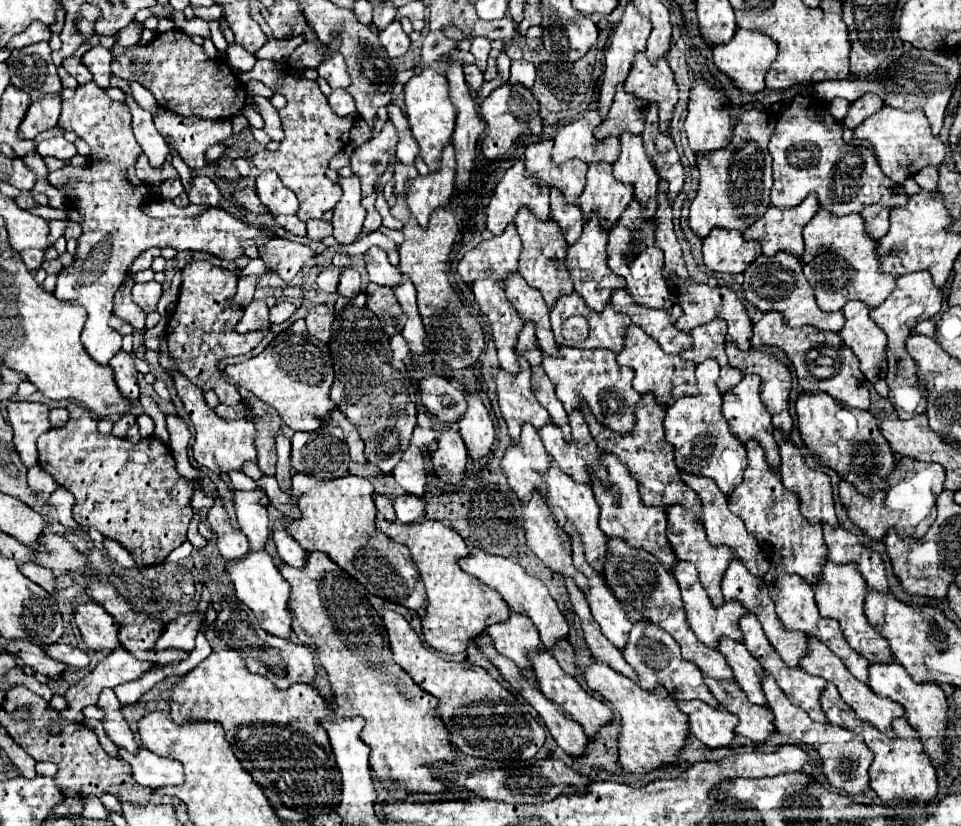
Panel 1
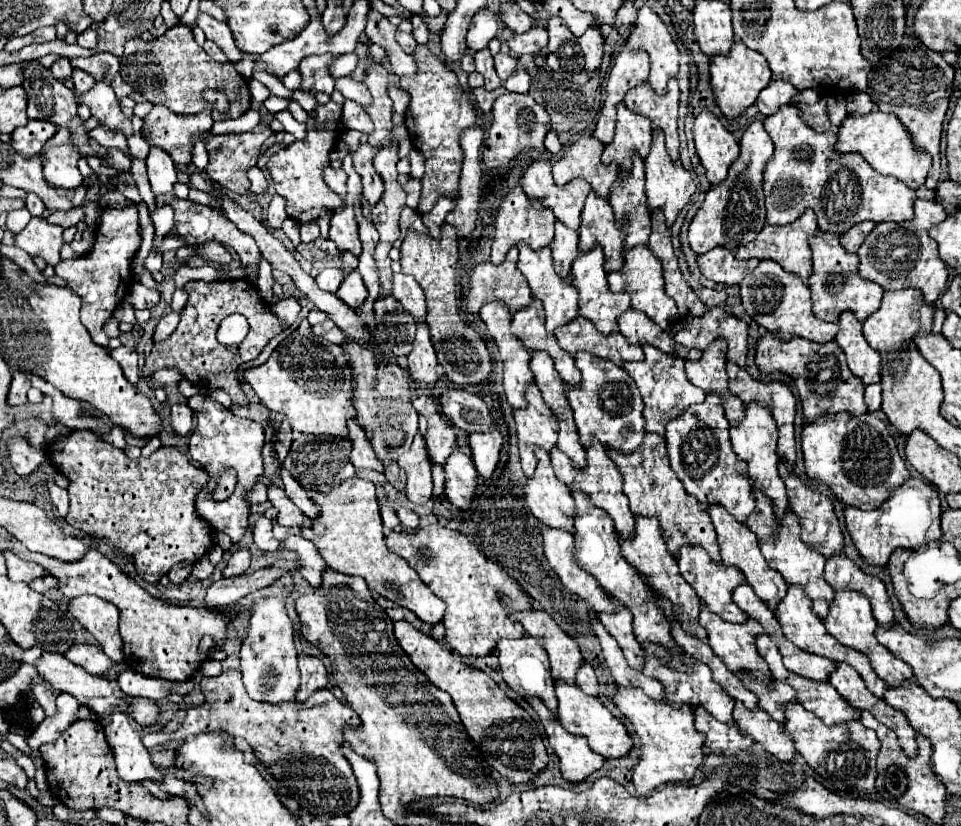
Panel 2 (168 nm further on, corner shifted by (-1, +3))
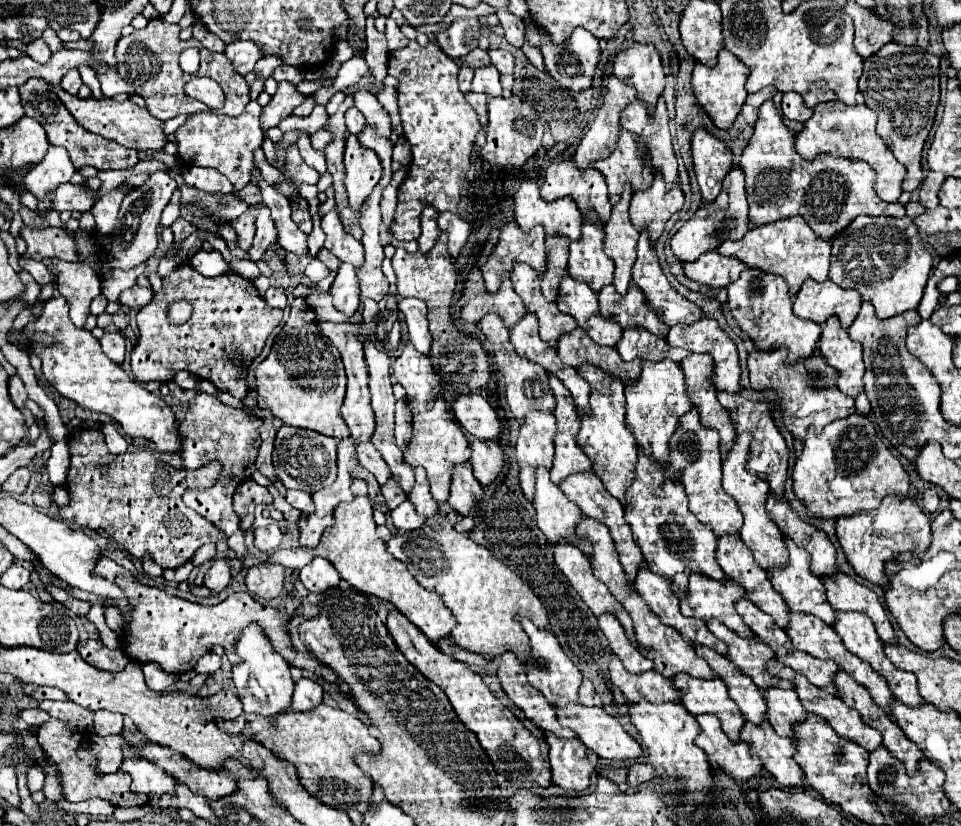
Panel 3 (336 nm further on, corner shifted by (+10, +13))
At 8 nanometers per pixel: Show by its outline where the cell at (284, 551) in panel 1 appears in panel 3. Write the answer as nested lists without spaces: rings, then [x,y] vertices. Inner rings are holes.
[[[314,558],[314,562],[310,562],[308,566],[302,568],[300,582],[306,586],[308,592],[324,594],[330,588],[336,588],[340,584],[340,576],[328,560]]]

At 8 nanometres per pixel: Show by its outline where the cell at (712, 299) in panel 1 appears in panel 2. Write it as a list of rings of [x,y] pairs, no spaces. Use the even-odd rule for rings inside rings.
[[[715,306],[707,308],[701,318],[691,318],[675,334],[675,342],[685,344],[687,348],[703,350],[709,342],[723,336],[729,344],[727,358],[739,366],[745,366],[747,360],[747,336],[749,326],[743,318],[733,316],[729,310]]]

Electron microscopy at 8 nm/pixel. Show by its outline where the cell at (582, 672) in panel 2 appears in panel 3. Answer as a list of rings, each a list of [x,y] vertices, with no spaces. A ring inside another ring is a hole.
[[[582,680],[582,686],[580,686],[580,702],[586,704],[586,706],[602,706],[602,700],[600,696],[596,694],[594,686],[590,680]]]

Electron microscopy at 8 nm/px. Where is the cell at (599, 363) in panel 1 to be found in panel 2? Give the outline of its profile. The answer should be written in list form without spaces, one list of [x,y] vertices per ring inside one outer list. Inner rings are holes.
[[[577,354],[575,356],[575,366],[581,370],[581,382],[579,384],[565,384],[565,396],[573,408],[575,416],[575,426],[579,432],[579,440],[583,446],[589,446],[593,436],[603,444],[617,448],[619,452],[633,452],[643,436],[645,436],[645,418],[643,418],[643,402],[641,394],[629,378],[629,374],[605,360],[597,358],[595,354]]]

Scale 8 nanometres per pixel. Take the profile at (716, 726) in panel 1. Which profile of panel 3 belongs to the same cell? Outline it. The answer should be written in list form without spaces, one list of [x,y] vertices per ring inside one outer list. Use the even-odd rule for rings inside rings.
[[[702,714],[696,716],[696,720],[702,728],[702,734],[696,738],[696,746],[706,752],[714,768],[726,772],[738,784],[762,774],[762,764],[758,758],[750,756],[750,746],[746,742],[730,742],[716,716]]]

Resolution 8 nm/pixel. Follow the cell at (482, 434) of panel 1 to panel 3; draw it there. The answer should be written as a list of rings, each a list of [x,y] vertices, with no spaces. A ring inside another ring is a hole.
[[[472,440],[470,448],[472,448],[470,466],[476,480],[482,486],[490,486],[500,476],[506,462],[502,448],[496,442],[482,442],[482,440]]]

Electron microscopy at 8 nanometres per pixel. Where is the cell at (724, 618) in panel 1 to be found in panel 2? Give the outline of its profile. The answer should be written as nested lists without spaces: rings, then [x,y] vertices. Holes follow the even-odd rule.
[[[701,604],[699,622],[701,622],[701,626],[707,630],[709,646],[711,646],[713,652],[715,652],[715,654],[725,662],[725,666],[727,666],[731,672],[737,672],[737,670],[747,668],[747,670],[753,670],[755,676],[761,678],[761,680],[769,680],[769,678],[771,678],[765,660],[757,654],[757,648],[755,648],[755,636],[763,632],[761,624],[757,624],[757,620],[747,618],[747,620],[741,622],[741,624],[731,624],[731,622],[725,622],[725,620],[717,618],[717,614],[709,612],[709,608]]]

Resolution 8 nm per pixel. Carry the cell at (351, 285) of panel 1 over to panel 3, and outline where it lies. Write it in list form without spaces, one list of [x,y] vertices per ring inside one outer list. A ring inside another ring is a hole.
[[[340,264],[340,270],[336,274],[336,280],[332,282],[330,294],[334,298],[334,308],[344,312],[346,316],[352,316],[358,306],[358,278],[356,270],[350,264]]]

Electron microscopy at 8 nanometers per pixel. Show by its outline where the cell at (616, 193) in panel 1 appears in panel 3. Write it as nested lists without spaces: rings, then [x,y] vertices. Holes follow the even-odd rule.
[[[590,212],[582,224],[582,238],[570,244],[568,272],[576,280],[586,280],[598,294],[604,286],[612,284],[614,262],[604,254],[604,230],[594,222],[596,214]]]

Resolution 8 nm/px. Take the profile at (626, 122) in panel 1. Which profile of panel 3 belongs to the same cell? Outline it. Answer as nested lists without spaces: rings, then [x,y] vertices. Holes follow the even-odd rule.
[[[620,128],[620,138],[616,144],[616,150],[610,158],[594,162],[594,168],[606,178],[610,204],[614,206],[622,194],[624,184],[630,182],[632,190],[646,190],[652,184],[652,168],[644,166],[642,156],[638,154],[640,146],[636,142],[636,136]]]

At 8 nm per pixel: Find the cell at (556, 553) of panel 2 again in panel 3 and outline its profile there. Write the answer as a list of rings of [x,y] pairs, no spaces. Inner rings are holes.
[[[566,542],[552,544],[550,548],[554,552],[556,566],[566,574],[568,582],[580,594],[580,598],[586,602],[586,606],[592,610],[592,614],[596,618],[602,616],[602,612],[610,612],[612,616],[616,616],[618,622],[622,624],[630,644],[634,644],[634,648],[636,648],[638,642],[634,640],[634,628],[632,628],[632,620],[630,620],[628,612],[622,608],[622,604],[618,604],[618,600],[614,600],[614,596],[608,592],[608,588],[600,580],[596,580],[596,576],[592,574],[590,560],[576,546],[566,544]]]

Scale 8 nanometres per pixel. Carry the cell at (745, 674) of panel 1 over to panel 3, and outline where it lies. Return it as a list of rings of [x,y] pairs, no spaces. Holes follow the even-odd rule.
[[[768,688],[762,690],[766,702],[768,702],[768,720],[770,726],[778,736],[788,736],[794,740],[794,724],[806,716],[806,710],[802,708],[798,696],[794,690],[780,690],[780,688]]]

